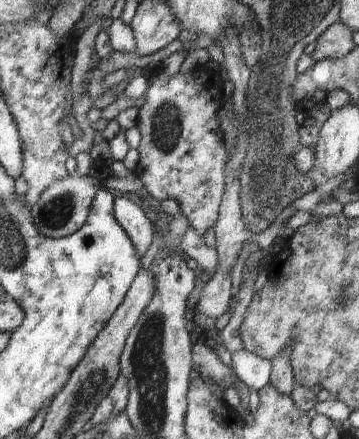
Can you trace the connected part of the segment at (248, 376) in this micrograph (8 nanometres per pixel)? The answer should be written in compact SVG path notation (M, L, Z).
M239 349L232 354L232 365L235 375L251 390L259 391L270 383L272 372L270 360L259 357L247 349Z

